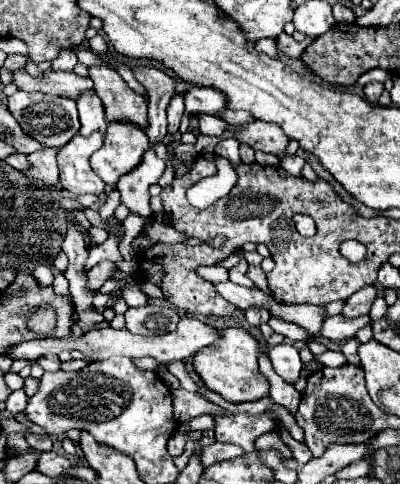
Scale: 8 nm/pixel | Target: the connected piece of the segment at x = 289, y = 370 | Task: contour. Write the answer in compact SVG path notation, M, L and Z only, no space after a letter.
M278 344L268 348L268 358L272 362L272 368L278 376L282 376L288 384L294 384L300 378L302 362L298 356L298 350L290 344Z

